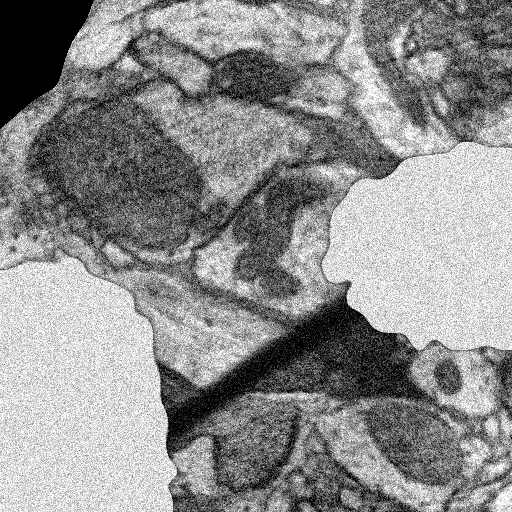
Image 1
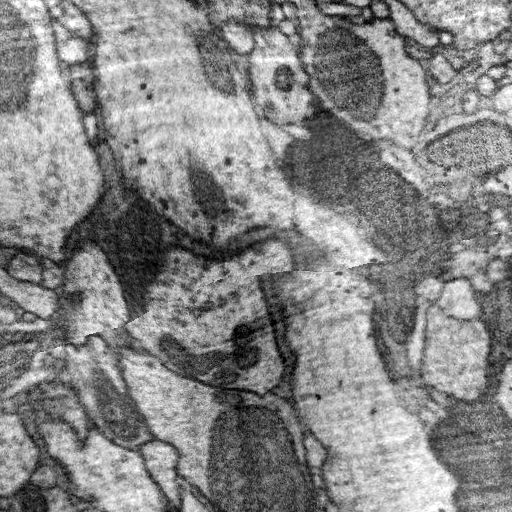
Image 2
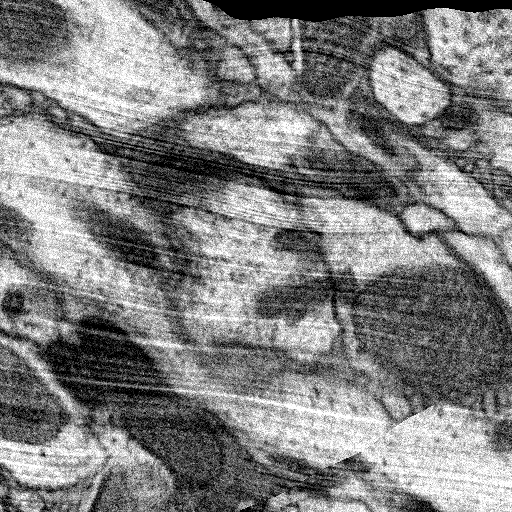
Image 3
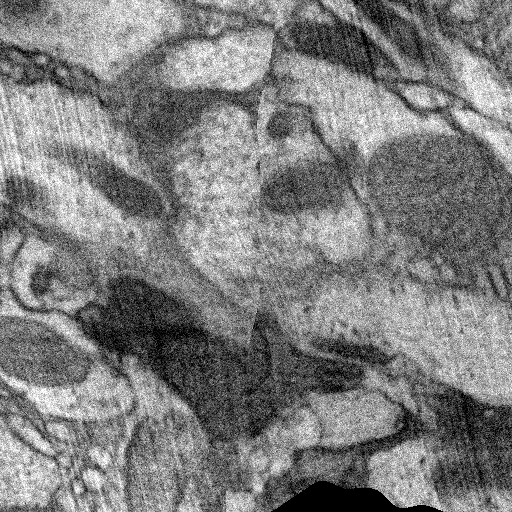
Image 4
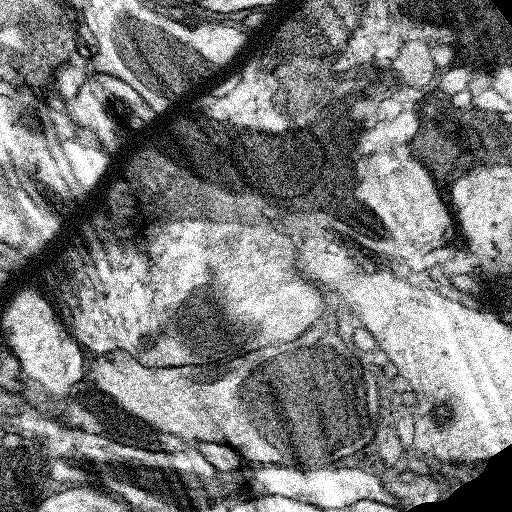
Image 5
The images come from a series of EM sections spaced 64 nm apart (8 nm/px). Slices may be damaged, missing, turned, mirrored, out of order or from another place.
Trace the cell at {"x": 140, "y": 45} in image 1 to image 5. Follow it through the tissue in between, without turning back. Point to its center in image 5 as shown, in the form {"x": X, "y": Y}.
{"x": 223, "y": 457}

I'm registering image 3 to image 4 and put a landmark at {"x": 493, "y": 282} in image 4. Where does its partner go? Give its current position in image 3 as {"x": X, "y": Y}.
{"x": 484, "y": 399}

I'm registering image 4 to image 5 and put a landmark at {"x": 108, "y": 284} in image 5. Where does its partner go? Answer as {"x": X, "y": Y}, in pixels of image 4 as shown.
{"x": 194, "y": 163}

